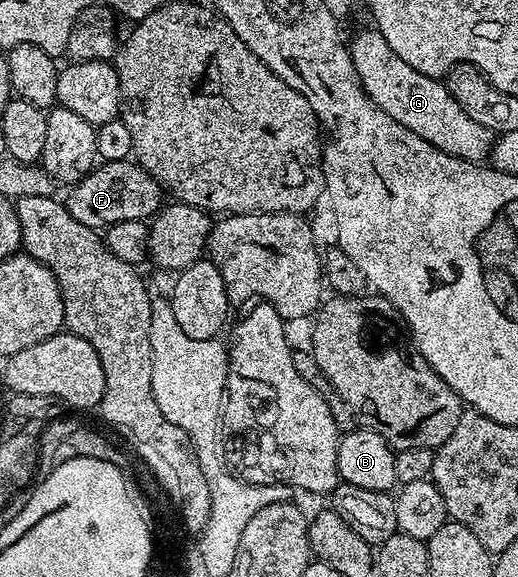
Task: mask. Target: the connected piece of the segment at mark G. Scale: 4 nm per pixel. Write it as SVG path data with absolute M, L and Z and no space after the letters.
M372 27L365 28L362 32L354 34L353 41L350 39L347 47L355 62L355 74L359 74L359 82L363 90L372 98L375 106L391 114L391 118L395 118L399 126L407 126L407 130L419 134L419 138L431 142L431 146L452 156L458 156L460 160L481 162L488 157L495 139L494 133L469 118L456 104L455 98L451 96L446 85L438 77L424 76L419 74L419 70L411 70L411 66L407 66L407 62L403 62L403 58L399 58L399 54L395 54L391 46L387 46L387 38L383 38L383 34L379 34Z

